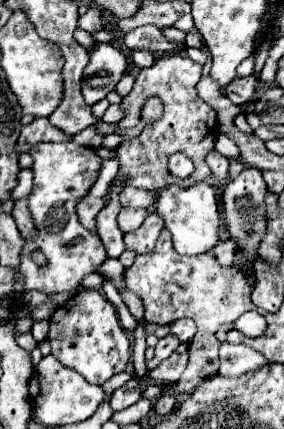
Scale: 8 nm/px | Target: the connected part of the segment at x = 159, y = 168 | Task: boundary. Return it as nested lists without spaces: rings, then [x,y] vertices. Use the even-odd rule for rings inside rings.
[[[165,54],[165,56],[157,58],[153,66],[143,68],[137,74],[137,80],[135,80],[131,94],[123,98],[121,106],[125,110],[125,118],[119,122],[119,128],[123,130],[127,126],[135,126],[141,120],[141,110],[143,110],[147,98],[151,98],[151,96],[157,96],[163,102],[163,116],[157,122],[147,124],[147,128],[137,138],[123,136],[125,142],[117,148],[117,154],[121,160],[119,172],[129,176],[127,186],[161,190],[171,184],[191,186],[191,184],[197,184],[197,182],[205,180],[207,176],[211,176],[211,170],[207,168],[205,156],[215,146],[215,138],[219,134],[219,124],[217,124],[215,108],[211,108],[207,102],[203,102],[197,96],[195,86],[201,78],[201,70],[203,70],[203,66],[193,62],[187,56]],[[175,152],[183,152],[195,162],[195,172],[189,178],[175,178],[169,172],[167,160]]]

